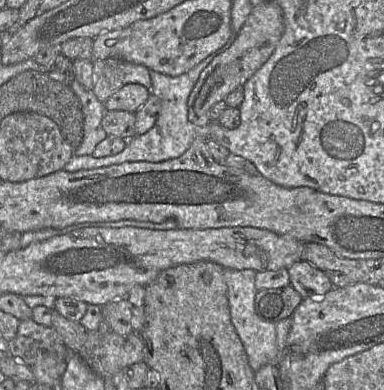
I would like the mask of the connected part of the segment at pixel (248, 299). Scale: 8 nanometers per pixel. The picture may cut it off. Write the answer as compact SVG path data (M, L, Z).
M252 269L223 270L224 281L227 285L231 321L243 343L249 364L255 372L267 364L277 365L281 356L277 347L275 324L262 320L255 311L254 302L257 289L254 282L256 273Z

